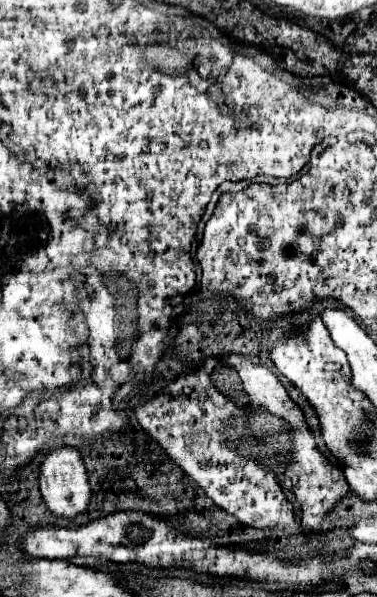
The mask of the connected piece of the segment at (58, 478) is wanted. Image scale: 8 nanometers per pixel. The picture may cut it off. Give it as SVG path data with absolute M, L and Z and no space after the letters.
M53 447L39 465L39 489L47 507L61 517L75 517L83 513L91 499L91 489L87 481L85 463L79 449L75 447Z

